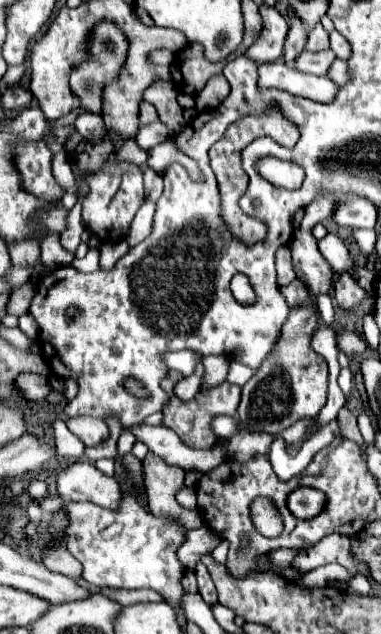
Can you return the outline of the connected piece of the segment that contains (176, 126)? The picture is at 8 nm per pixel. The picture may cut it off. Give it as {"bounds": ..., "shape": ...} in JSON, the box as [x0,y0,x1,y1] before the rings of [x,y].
{"bounds":[144,82,186,136],"shape":[[[154,82],[146,92],[144,92],[144,100],[154,104],[154,108],[158,110],[158,118],[168,126],[170,136],[176,136],[184,130],[186,126],[186,118],[184,118],[184,110],[182,106],[176,102],[178,90],[174,84],[170,82]]]}

